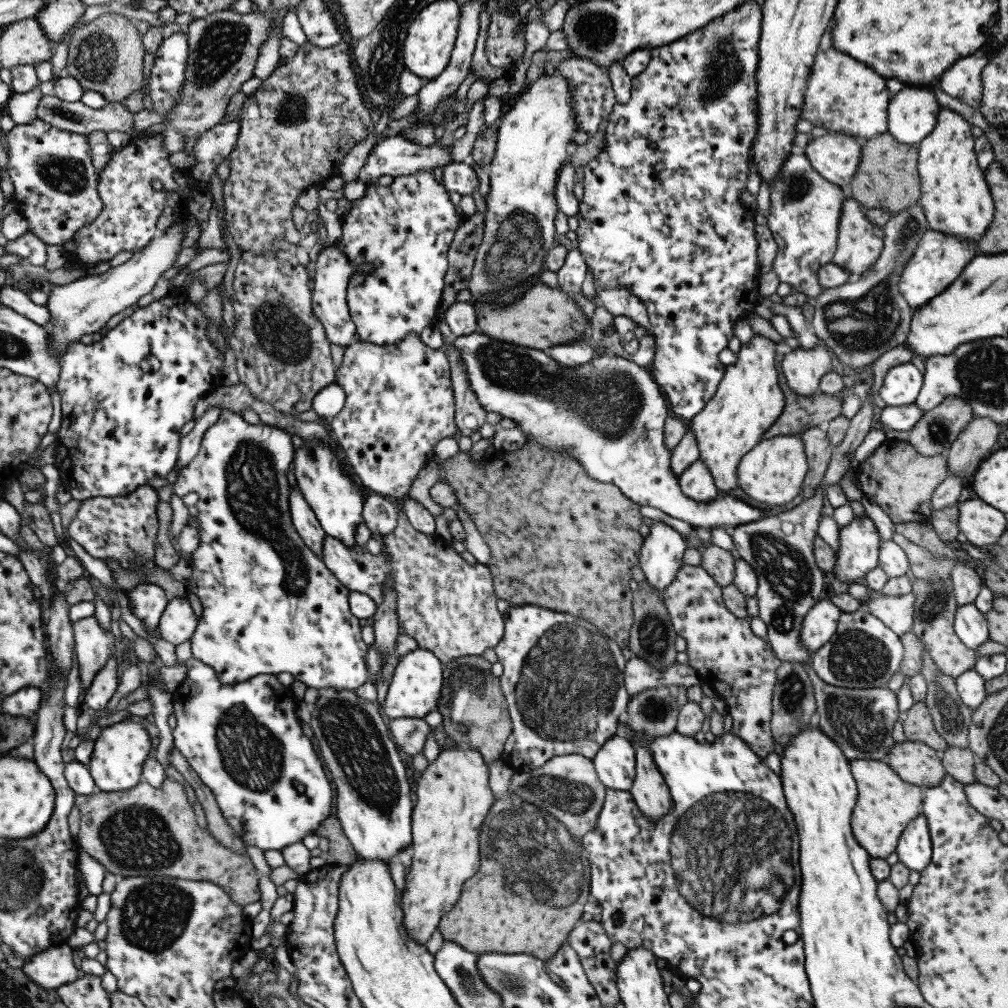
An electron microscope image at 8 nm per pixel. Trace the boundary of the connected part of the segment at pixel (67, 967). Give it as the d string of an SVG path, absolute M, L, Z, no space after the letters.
M67 945L49 946L29 957L20 969L30 978L30 982L45 990L55 990L58 986L79 979L83 974L71 961L72 951Z

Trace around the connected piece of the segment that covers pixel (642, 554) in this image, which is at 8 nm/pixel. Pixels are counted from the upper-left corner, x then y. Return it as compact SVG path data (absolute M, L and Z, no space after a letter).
M653 521L648 526L648 534L642 538L638 552L638 566L659 594L675 578L688 546L685 538L667 524Z

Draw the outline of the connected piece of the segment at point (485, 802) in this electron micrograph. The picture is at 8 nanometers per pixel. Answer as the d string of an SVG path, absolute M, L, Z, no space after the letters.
M467 746L441 751L419 772L410 820L410 867L399 896L402 926L417 945L423 945L438 928L441 915L457 902L461 884L480 865L478 832L495 802L487 781L487 763Z

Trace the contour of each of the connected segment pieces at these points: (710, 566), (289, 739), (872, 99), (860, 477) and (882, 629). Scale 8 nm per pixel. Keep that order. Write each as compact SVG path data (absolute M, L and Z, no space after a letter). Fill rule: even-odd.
M716 545L700 549L700 567L717 583L724 587L732 583L734 577L734 559L729 551Z
M190 657L184 662L184 665L187 668L185 679L175 688L175 691L170 693L172 714L175 717L175 727L172 731L173 747L184 756L187 764L200 778L200 781L209 788L214 796L217 808L221 816L223 816L223 820L227 821L227 824L229 824L243 844L255 846L262 852L264 850L281 850L290 844L299 843L305 836L315 833L321 822L333 815L335 790L332 788L329 776L322 761L319 759L313 742L302 734L301 722L298 721L295 715L295 701L288 694L288 689L277 681L275 675L258 675L239 684L227 686L219 684L215 672L206 664L199 662L199 660ZM293 782L303 784L304 791L299 793L295 789Z
M833 46L818 50L807 75L800 118L829 133L841 132L861 141L873 138L886 131L885 106L891 95L885 90L885 81L879 74L871 72L871 68L841 54Z
M897 439L883 441L853 472L862 494L892 519L893 524L909 521L929 523L933 516L930 503L933 491L947 475L944 455L923 456L908 442Z
M861 606L853 612L841 613L836 623L835 632L830 639L810 656L810 668L815 672L816 677L823 683L840 688L885 688L893 674L898 671L902 659L900 637Z

